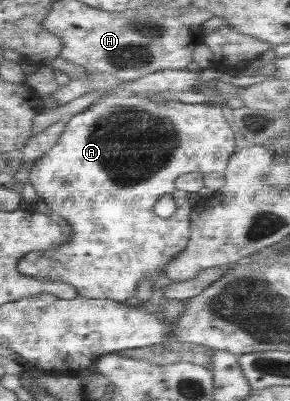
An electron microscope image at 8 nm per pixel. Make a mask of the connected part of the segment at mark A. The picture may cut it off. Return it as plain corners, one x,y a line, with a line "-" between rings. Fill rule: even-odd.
124,92
120,96
109,96
103,98
97,103
93,103
85,111
71,117
65,125
64,131
58,136
57,142
47,151
42,154
31,167
28,175
28,181
33,184
38,198
41,198
47,208
51,210
53,218
63,218
73,234
68,238
69,242
59,245
56,249
45,249
44,251
34,250
28,252
22,259
18,260
17,270
27,276
31,276
39,281
59,281
69,285
75,289
77,296
87,299
109,299
113,301
125,301
135,296
137,285
143,278
150,279
154,282
155,289
164,283
161,277
162,266
169,264
180,252
185,250
190,237
190,212
193,206
189,205
190,193
182,190
177,190
174,187
175,180
182,174
199,171
200,173
221,172
227,168
229,157
237,150
238,136
231,124
223,116
222,108
219,105
188,104
179,101
167,101
167,103
153,103
148,101
145,96
135,96
128,92
-
166,194
173,195
177,205
175,214
169,218
161,218
153,212
155,202

